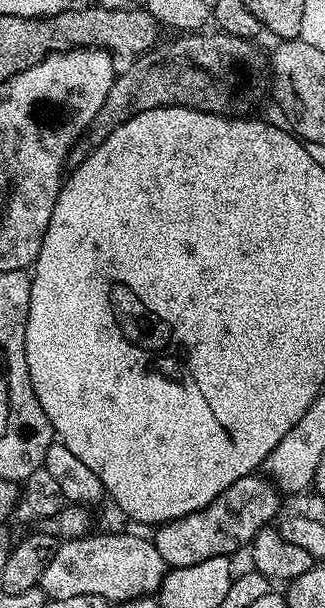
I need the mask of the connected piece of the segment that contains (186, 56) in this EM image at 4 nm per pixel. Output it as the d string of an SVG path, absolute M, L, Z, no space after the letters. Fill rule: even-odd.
M212 30L199 32L196 36L179 34L168 44L160 43L149 52L144 52L127 69L115 77L113 86L97 110L96 119L78 141L80 153L86 154L101 142L124 120L141 114L150 108L167 108L176 104L182 108L196 108L218 116L238 117L247 108L251 96L247 91L255 79L265 72L265 56L254 48L254 43L237 38L228 32ZM163 44L163 45L162 45Z

